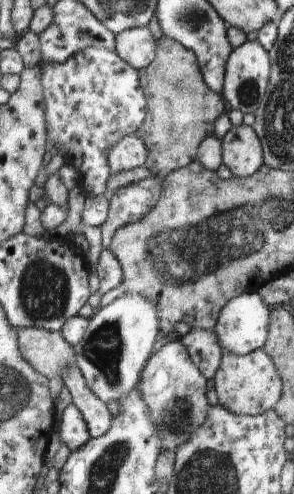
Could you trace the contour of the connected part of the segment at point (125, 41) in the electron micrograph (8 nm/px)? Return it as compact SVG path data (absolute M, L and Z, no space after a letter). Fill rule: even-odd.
M148 26L131 28L116 35L115 52L139 71L155 59L156 49L155 39Z

